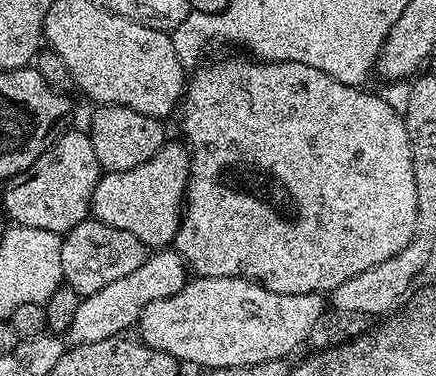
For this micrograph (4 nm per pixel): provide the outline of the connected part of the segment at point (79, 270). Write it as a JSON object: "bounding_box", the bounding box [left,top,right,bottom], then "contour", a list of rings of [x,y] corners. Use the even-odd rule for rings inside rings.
{"bounding_box":[62,219,149,298],"contour":[[[88,219],[81,222],[77,227],[73,227],[62,240],[63,280],[69,288],[79,293],[80,298],[101,291],[101,287],[109,287],[109,283],[114,283],[116,279],[125,279],[125,275],[137,271],[137,267],[141,267],[141,263],[149,256],[148,246],[143,245],[141,239],[137,239],[137,235],[129,235],[129,231],[121,231],[121,227],[111,227],[94,219]]]}

